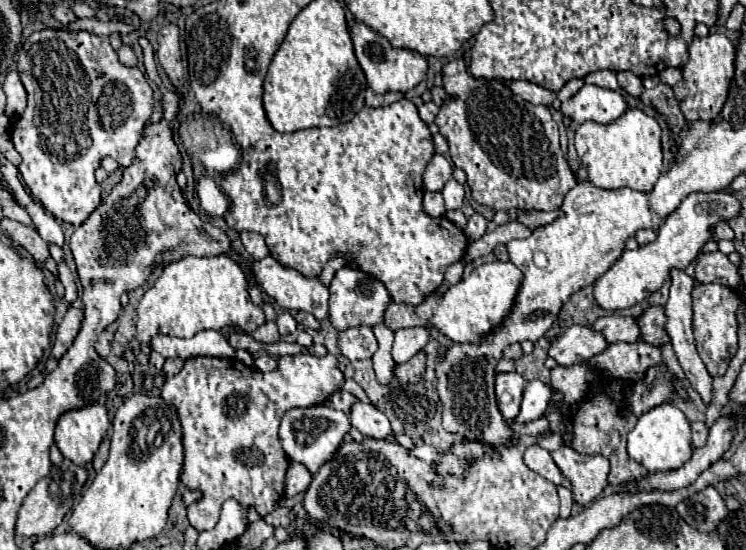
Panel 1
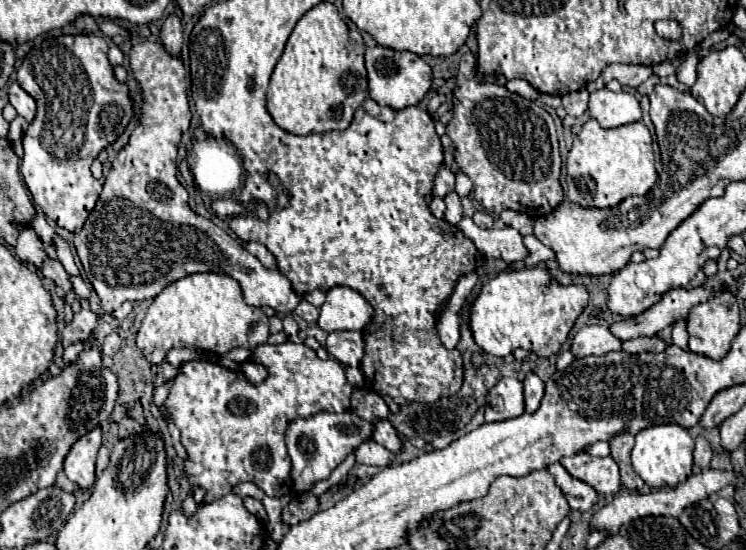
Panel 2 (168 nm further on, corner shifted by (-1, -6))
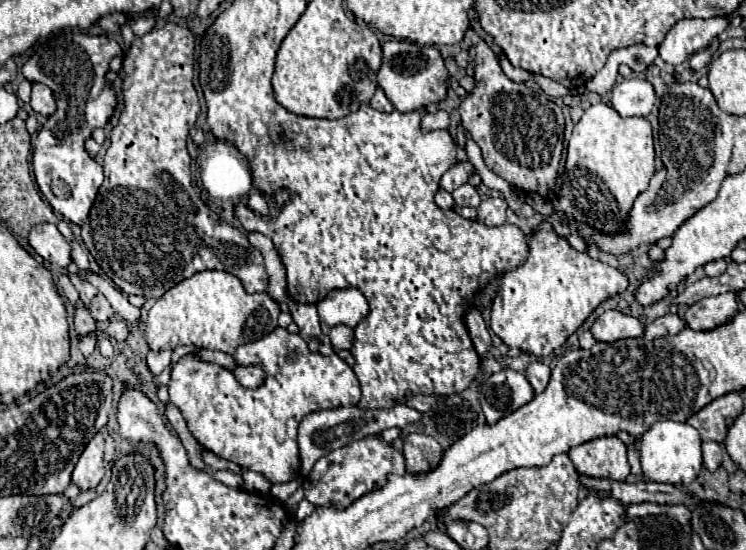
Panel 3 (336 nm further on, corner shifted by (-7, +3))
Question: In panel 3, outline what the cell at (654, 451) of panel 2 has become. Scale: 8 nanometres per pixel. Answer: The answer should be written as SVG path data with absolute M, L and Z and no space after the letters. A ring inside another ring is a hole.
M657 421L641 437L641 467L643 467L643 475L655 483L689 485L703 467L701 437L697 429L693 429L689 423Z

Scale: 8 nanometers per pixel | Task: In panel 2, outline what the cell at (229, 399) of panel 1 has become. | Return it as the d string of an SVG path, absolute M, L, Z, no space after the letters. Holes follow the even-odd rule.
M261 344L253 350L251 362L265 364L267 378L259 386L251 386L241 372L227 370L223 366L217 366L217 362L211 360L193 360L179 366L177 376L173 378L173 384L169 388L167 396L167 410L171 414L171 420L181 430L181 442L189 454L189 460L185 462L185 472L191 480L191 486L205 488L207 496L205 502L217 500L217 496L225 496L231 492L231 488L239 482L253 482L257 484L267 496L283 496L285 490L291 492L293 480L291 480L291 458L285 448L283 434L295 418L301 416L313 416L317 412L345 412L351 408L351 392L353 386L345 378L345 370L337 360L319 360L317 354L307 348L305 344Z

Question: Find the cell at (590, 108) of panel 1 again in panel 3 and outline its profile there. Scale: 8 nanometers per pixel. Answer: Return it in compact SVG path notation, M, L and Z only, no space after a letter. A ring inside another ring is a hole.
M625 79L611 91L611 107L623 117L645 117L653 103L655 91L645 79Z

